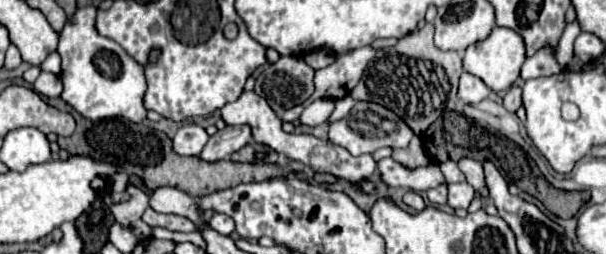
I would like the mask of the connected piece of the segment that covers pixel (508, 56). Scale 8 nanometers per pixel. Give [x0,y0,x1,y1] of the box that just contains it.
[464,26,526,92]

